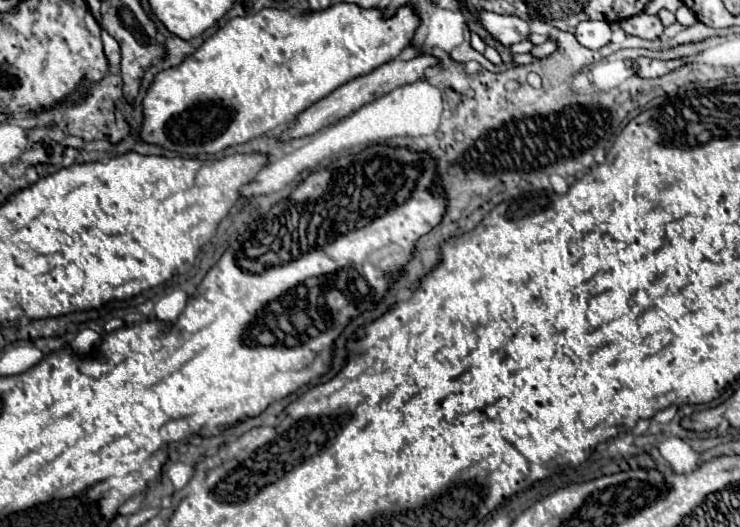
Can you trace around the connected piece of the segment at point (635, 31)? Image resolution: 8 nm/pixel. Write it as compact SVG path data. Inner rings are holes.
M639 13L635 17L623 19L621 21L621 29L629 35L641 37L641 39L657 39L663 33L663 23L659 21L657 15L647 15L647 13Z

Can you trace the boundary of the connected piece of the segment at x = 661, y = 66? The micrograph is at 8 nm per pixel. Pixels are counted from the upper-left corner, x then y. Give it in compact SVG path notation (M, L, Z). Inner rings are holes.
M639 57L635 61L635 73L639 77L661 77L667 75L671 71L675 71L677 67L683 67L685 61L683 59L675 59L675 61L657 61L657 59L647 59L647 57Z

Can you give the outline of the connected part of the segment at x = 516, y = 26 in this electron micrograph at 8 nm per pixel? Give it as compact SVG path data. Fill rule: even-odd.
M481 11L481 23L483 27L505 47L511 47L513 43L529 39L529 23L515 17L515 15L497 15L491 11Z

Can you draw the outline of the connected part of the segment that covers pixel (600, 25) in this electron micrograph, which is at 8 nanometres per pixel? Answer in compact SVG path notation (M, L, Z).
M581 21L575 37L587 49L601 49L611 41L611 29L607 21Z

